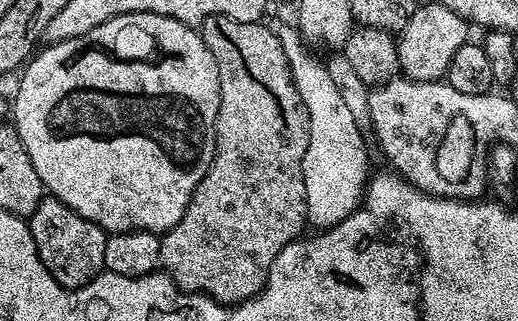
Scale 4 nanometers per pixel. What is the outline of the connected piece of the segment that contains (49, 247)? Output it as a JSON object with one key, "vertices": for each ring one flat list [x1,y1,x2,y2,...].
{"vertices":[[45,195,27,218,28,229,36,244,36,254,62,287,77,289,93,281,104,269,104,256,109,234,101,225,82,219,78,211,66,207,57,197]]}

